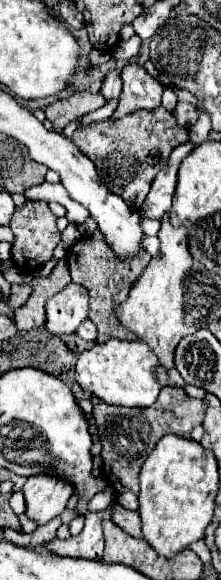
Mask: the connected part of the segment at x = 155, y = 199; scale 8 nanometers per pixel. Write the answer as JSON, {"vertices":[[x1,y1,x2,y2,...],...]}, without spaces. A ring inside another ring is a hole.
{"vertices":[[190,140,172,150,172,154,168,158,168,164,156,174,156,178,152,182,152,188,150,188,144,204,142,204,142,212,140,212,142,216,160,220,162,214,166,214,170,210,172,196,174,196,174,190,176,190,178,166,192,150,194,150,194,144]]}

